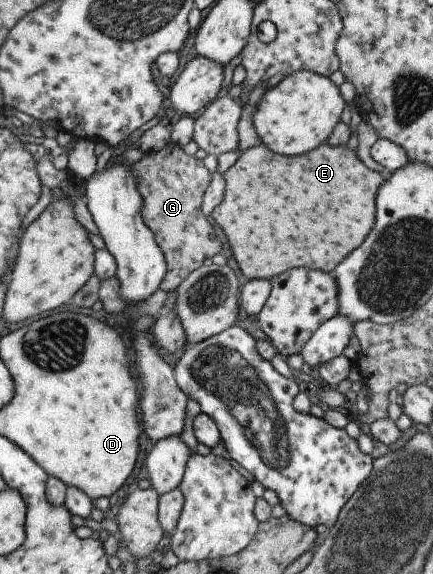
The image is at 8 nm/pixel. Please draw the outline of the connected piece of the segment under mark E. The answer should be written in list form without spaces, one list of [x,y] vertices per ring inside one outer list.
[[[262,144],[253,146],[238,155],[236,162],[224,172],[223,179],[226,186],[224,200],[211,210],[210,216],[214,219],[214,222],[224,230],[224,234],[226,234],[226,238],[228,238],[228,246],[230,246],[230,250],[232,250],[232,256],[234,256],[234,260],[236,260],[236,264],[238,264],[238,268],[240,268],[240,272],[246,280],[262,278],[270,280],[272,276],[278,276],[278,274],[282,274],[284,270],[288,270],[288,268],[298,268],[298,266],[300,266],[300,268],[318,268],[318,270],[324,270],[324,272],[330,273],[334,266],[336,266],[342,258],[346,258],[346,254],[348,254],[350,250],[354,250],[354,248],[366,238],[366,234],[370,232],[372,220],[374,220],[374,194],[376,194],[376,188],[385,181],[378,172],[368,170],[368,168],[356,158],[356,154],[354,154],[350,148],[346,148],[346,146],[328,146],[328,144],[320,144],[320,146],[316,146],[314,150],[310,150],[310,152],[306,152],[306,154],[300,154],[300,156],[278,156],[278,154],[270,152],[270,150]]]

